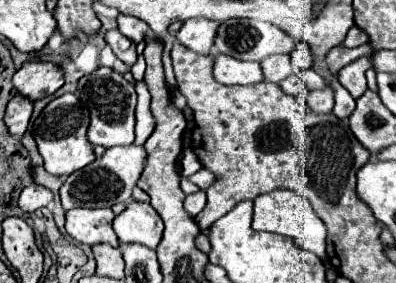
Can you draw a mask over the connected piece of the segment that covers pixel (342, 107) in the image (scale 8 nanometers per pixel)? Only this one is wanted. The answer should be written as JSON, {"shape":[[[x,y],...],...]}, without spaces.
{"shape":[[[336,81],[336,103],[334,103],[334,109],[332,109],[336,113],[336,117],[348,119],[350,113],[354,111],[354,107],[356,107],[356,101],[352,97],[348,97],[344,87],[338,85],[338,81]]]}

